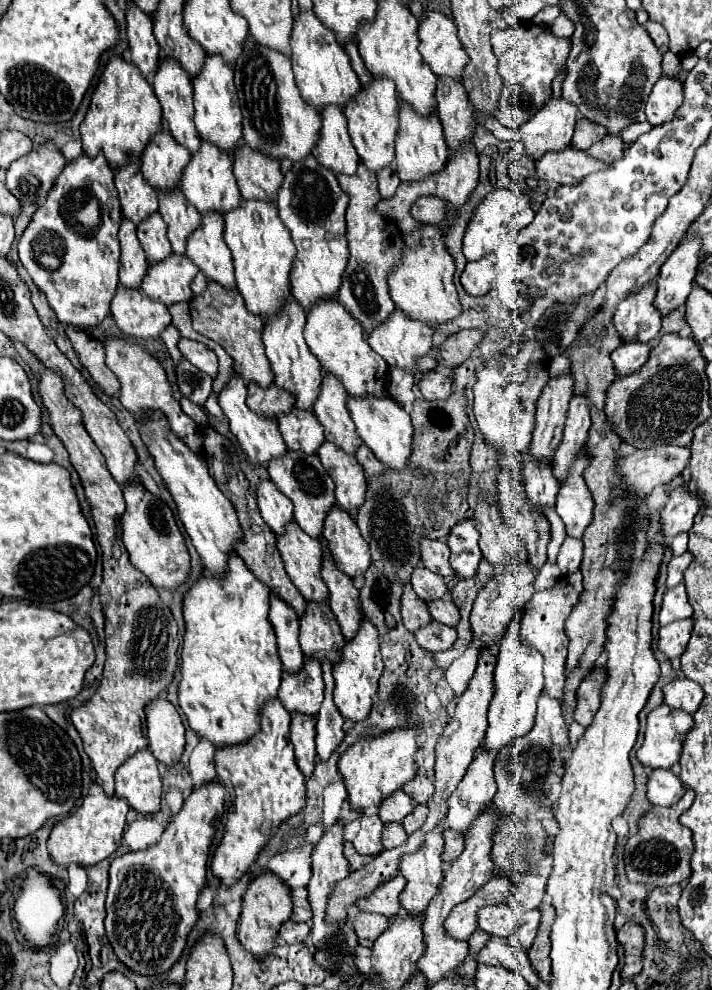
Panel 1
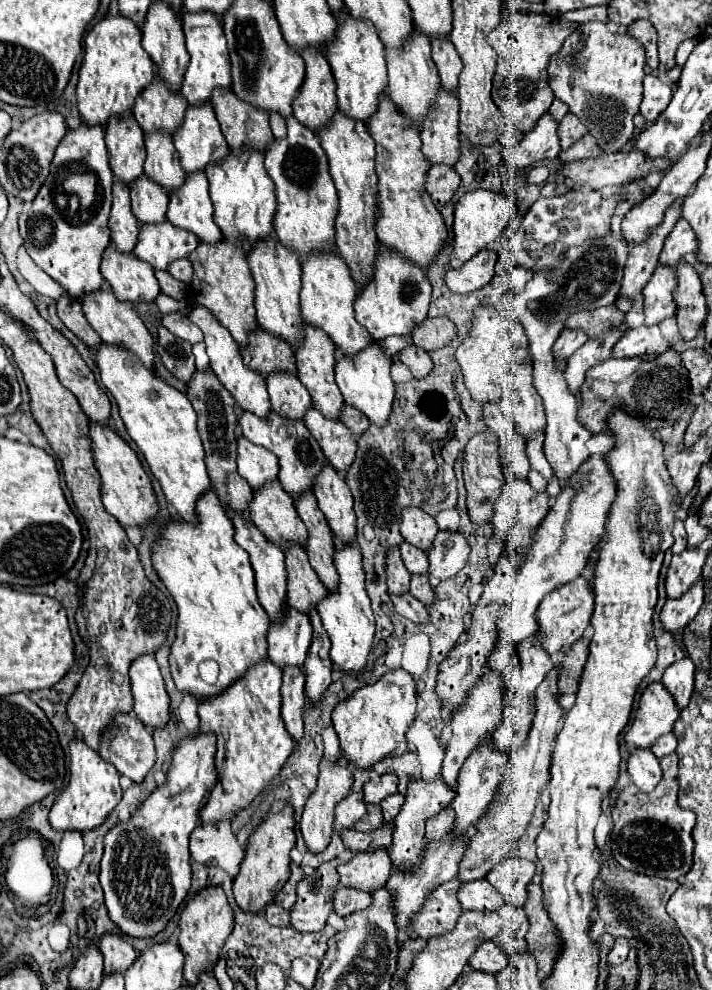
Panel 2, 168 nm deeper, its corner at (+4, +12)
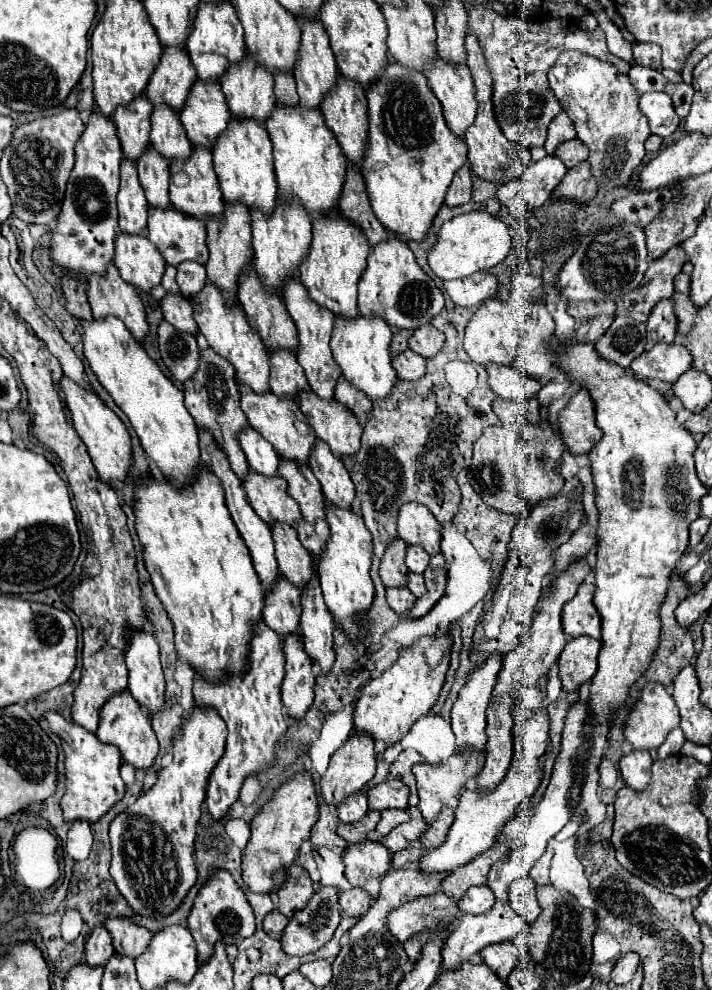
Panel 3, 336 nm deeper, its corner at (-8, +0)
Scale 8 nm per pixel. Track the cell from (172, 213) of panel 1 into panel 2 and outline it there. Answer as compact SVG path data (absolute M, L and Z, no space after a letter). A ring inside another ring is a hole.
M163 132L145 134L145 174L159 182L167 192L181 186L185 182L185 172L179 164L179 154L175 152L171 136L163 136Z

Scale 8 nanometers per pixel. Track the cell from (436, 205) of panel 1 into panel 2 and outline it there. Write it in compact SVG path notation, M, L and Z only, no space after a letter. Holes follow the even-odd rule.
M433 164L427 172L427 192L437 208L451 200L455 190L459 188L461 178L449 164Z

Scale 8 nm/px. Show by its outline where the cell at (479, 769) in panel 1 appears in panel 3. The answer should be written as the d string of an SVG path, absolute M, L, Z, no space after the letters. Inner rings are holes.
M489 656L483 664L483 668L475 668L471 674L469 674L469 680L467 684L461 688L459 692L459 698L451 710L451 726L453 726L453 732L457 736L457 746L459 746L459 752L465 752L467 748L475 748L475 750L483 750L485 748L485 726L487 726L487 708L489 708L489 702L491 702L491 696L493 696L493 690L497 686L497 680L499 680L499 672L501 672L501 662L503 658L501 656Z

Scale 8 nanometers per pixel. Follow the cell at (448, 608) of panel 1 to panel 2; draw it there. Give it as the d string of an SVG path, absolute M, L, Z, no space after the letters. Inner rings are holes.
M411 574L411 588L409 588L409 592L411 592L417 600L421 600L425 606L433 604L435 592L433 592L427 576L415 576L415 574Z

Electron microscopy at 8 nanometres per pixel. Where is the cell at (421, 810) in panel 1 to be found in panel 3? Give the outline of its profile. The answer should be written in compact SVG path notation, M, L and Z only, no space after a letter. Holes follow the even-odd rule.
M383 810L381 822L379 822L379 828L377 828L377 836L389 834L393 828L397 828L399 824L405 824L407 820L409 820L407 810Z

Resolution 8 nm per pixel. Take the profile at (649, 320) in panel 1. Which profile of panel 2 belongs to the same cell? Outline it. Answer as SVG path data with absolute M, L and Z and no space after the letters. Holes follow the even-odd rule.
M677 200L675 204L671 204L671 208L665 212L663 224L659 224L659 228L653 228L651 236L647 240L635 244L629 252L629 260L623 270L623 282L621 282L619 294L631 298L633 308L637 308L637 310L643 308L641 290L657 268L657 258L661 254L663 242L665 242L667 234L671 232L671 228L675 226L675 220L679 220L681 208L683 208L683 200Z

